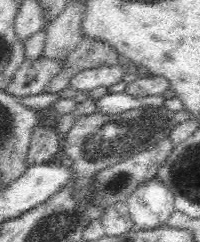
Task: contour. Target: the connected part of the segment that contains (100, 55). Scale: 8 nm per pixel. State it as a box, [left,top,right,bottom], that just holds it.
[44,39,123,94]

